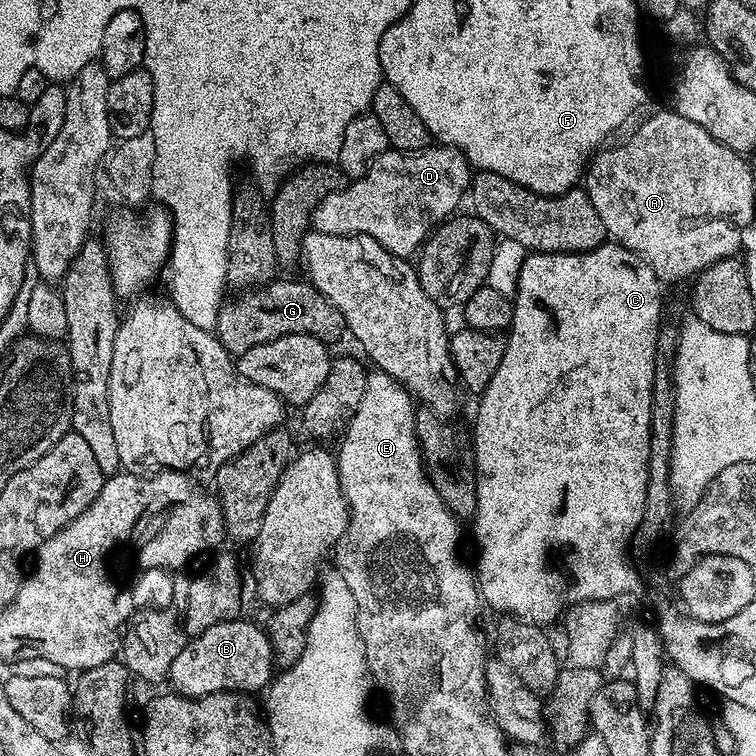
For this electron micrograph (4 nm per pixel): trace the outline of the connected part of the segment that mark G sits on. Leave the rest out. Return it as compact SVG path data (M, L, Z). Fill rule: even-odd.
M280 279L241 291L237 300L229 299L221 306L214 332L233 357L240 357L253 346L262 346L262 342L274 342L274 338L290 334L310 334L325 342L333 342L345 335L342 314L317 288L303 279Z

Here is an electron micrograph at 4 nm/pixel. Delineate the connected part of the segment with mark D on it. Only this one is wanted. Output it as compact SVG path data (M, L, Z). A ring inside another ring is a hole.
M429 146L421 150L421 152L397 152L395 150L389 150L377 158L368 169L367 174L360 180L353 180L349 183L347 188L332 192L318 205L315 210L312 211L311 227L315 231L322 234L338 234L339 236L369 236L379 242L386 250L390 250L390 254L401 258L412 258L417 255L418 249L427 241L430 233L433 231L434 226L439 225L445 218L451 217L453 213L457 211L456 208L460 203L465 203L466 193L469 191L472 177L474 175L474 169L469 164L466 157L460 153L457 148L449 148L447 146Z

